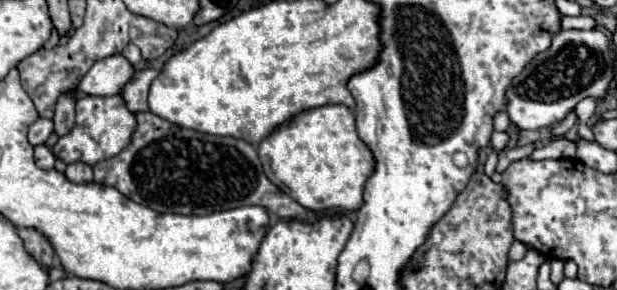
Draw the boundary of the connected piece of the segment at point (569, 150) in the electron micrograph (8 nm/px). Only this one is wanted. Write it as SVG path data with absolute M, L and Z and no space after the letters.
M554 137L550 139L548 145L544 147L538 147L534 153L532 153L532 159L540 161L540 159L572 159L576 157L576 143L566 139L566 137Z

